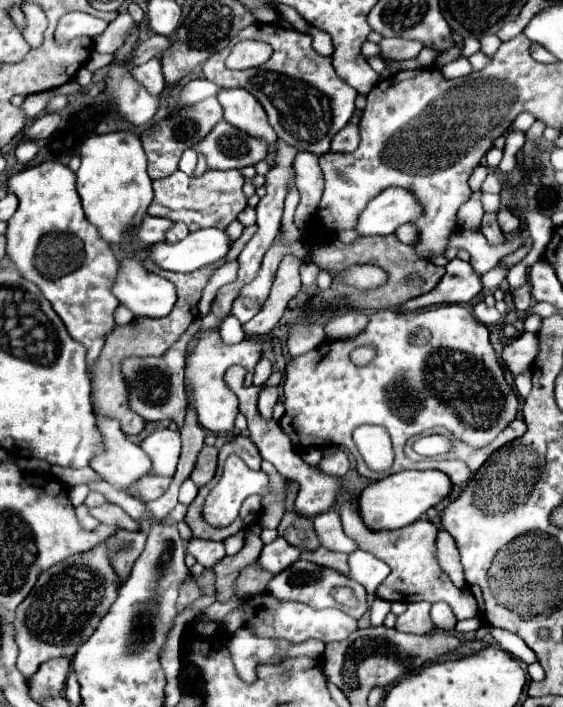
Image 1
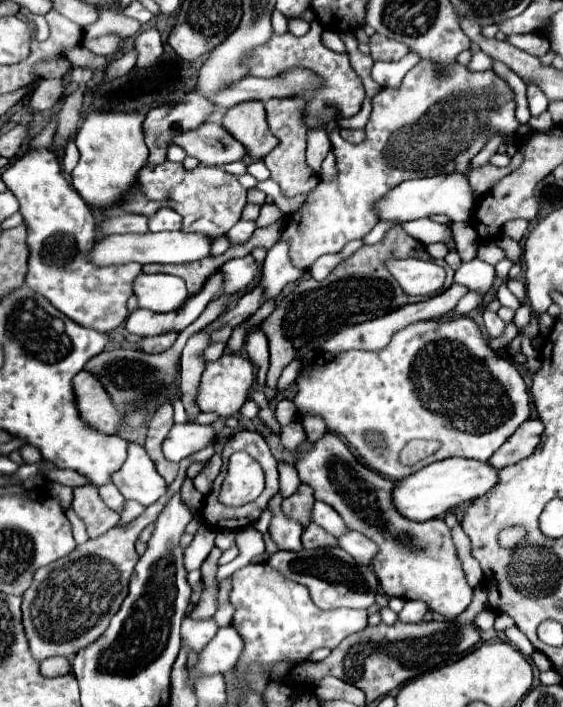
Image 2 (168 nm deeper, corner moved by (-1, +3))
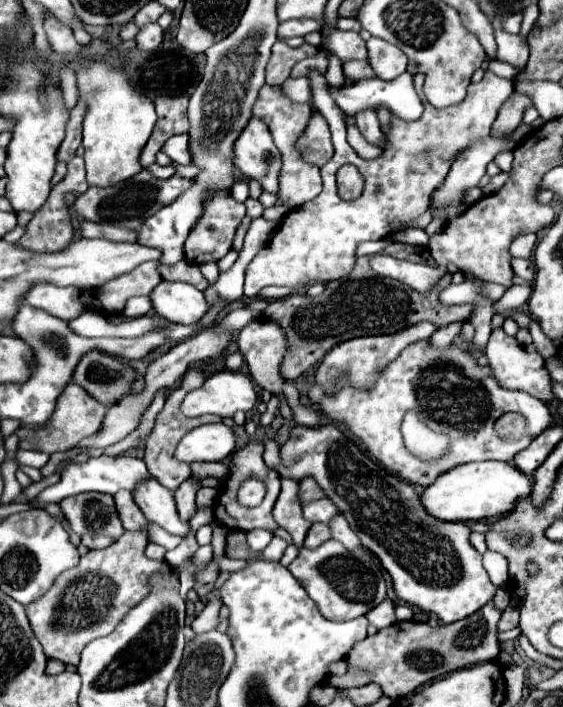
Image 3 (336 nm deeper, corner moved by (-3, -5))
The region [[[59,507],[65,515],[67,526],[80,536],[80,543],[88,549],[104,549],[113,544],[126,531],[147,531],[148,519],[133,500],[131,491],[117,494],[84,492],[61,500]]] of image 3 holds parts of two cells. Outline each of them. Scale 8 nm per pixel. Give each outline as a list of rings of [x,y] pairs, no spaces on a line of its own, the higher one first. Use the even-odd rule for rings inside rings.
[[[131,491],[117,492],[114,495],[114,503],[126,531],[147,531],[148,519],[133,500]]]
[[[84,492],[61,500],[59,507],[65,515],[67,526],[80,536],[80,543],[88,549],[104,549],[113,544],[126,529],[119,519],[114,495],[99,492]]]

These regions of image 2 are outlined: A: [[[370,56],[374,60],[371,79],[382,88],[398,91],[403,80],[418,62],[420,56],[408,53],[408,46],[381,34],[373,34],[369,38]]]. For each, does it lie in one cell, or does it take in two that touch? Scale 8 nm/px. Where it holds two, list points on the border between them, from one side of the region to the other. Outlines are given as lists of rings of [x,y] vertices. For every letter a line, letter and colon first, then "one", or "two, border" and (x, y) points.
A: two, border (408, 53), (398, 60), (374, 61)

